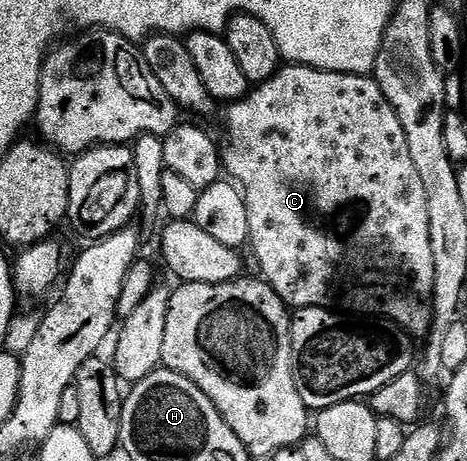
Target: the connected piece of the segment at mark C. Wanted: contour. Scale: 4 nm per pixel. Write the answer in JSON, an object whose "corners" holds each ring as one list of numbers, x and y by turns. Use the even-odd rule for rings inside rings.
{"corners":[[288,64,281,67,280,71,274,73,265,84,255,85,248,95,229,103,227,108,228,117,224,120,224,144,222,140,222,164,226,169,227,175,235,181,240,191,244,194,246,218,248,219,248,244,250,249,252,248,253,254,256,255,257,262,260,263,259,275,267,280,268,285,279,294,284,303,293,309,327,308,332,310,351,310,356,314,375,314,380,318,391,318,409,333,427,333,432,323,430,301,432,287,434,286,434,253,430,250,430,210,426,210,426,189,422,186,422,178,418,176,418,170,414,168,414,158,410,158,410,146,406,146,406,134,402,130,402,122,398,122,398,114,394,114,390,102,386,102,386,94,382,94,382,90,376,84,375,79,371,75,355,76,349,72,323,72,317,68,308,68,305,64]]}

